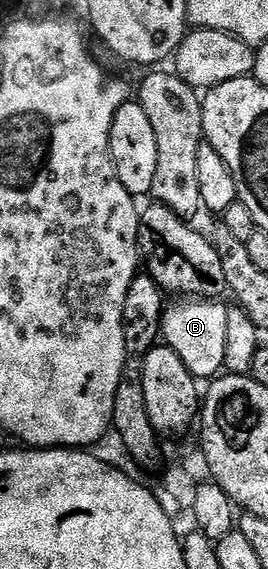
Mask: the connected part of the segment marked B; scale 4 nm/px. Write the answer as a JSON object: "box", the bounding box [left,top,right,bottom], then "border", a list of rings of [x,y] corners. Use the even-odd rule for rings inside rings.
{"box":[162,298,229,381],"border":[[[193,298],[191,301],[180,301],[177,307],[169,306],[164,312],[164,325],[162,339],[167,346],[182,357],[186,369],[196,376],[197,380],[208,381],[219,376],[224,371],[224,358],[226,357],[226,321],[228,320],[229,308],[223,307],[223,302],[210,299]]]}

